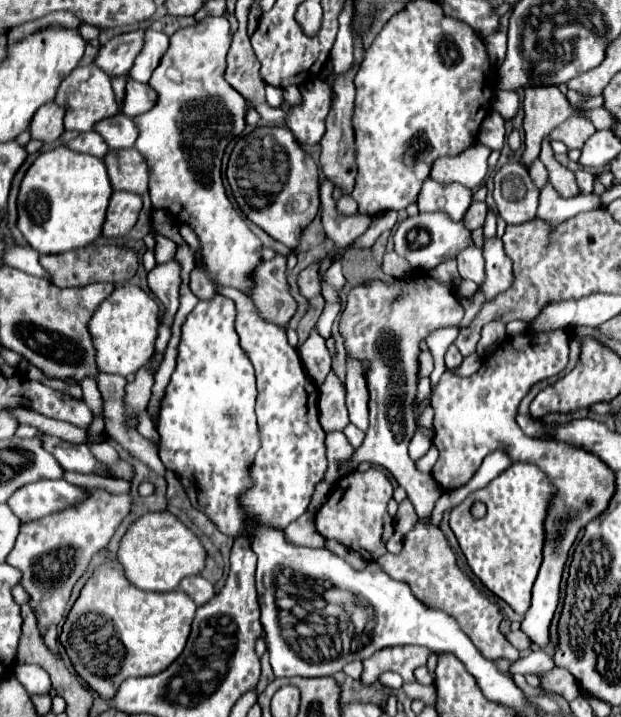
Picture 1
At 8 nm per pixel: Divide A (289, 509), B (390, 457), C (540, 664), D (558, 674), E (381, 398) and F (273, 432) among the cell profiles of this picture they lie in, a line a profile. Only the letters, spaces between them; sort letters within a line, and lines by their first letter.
A F
B E
C
D

